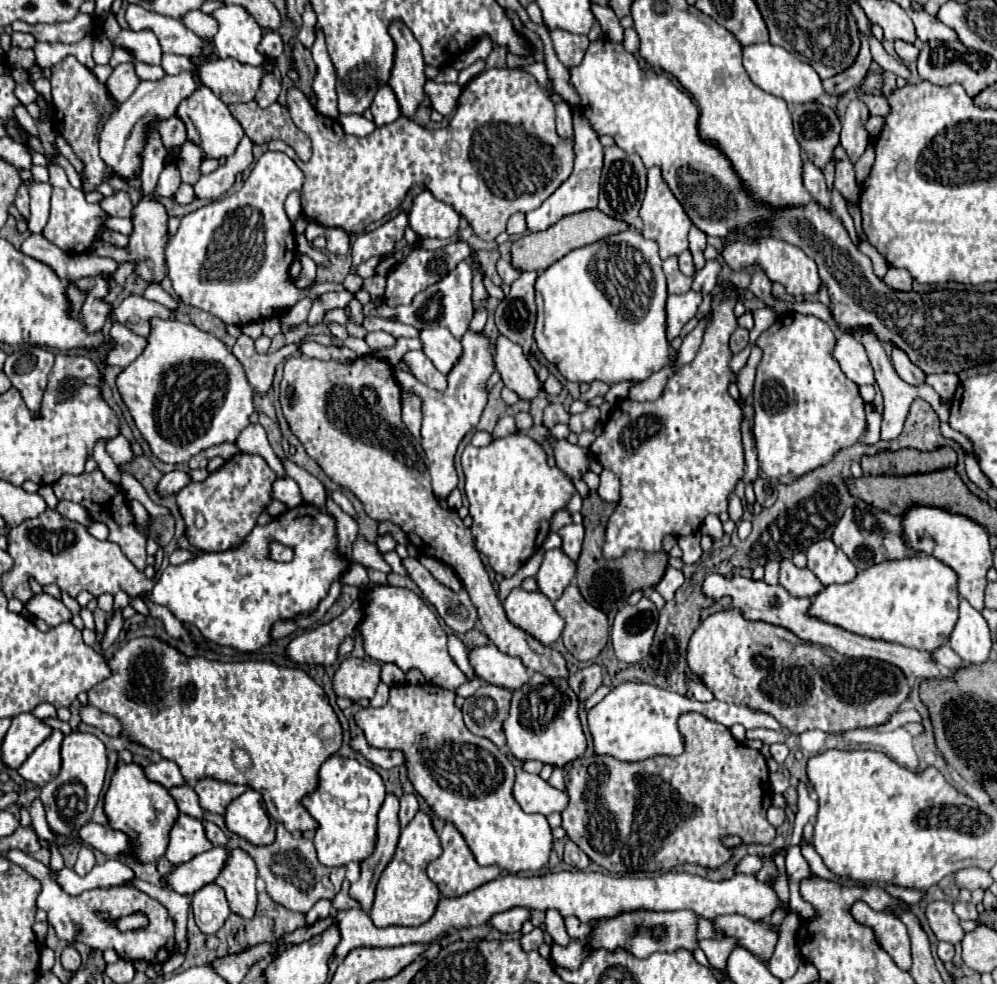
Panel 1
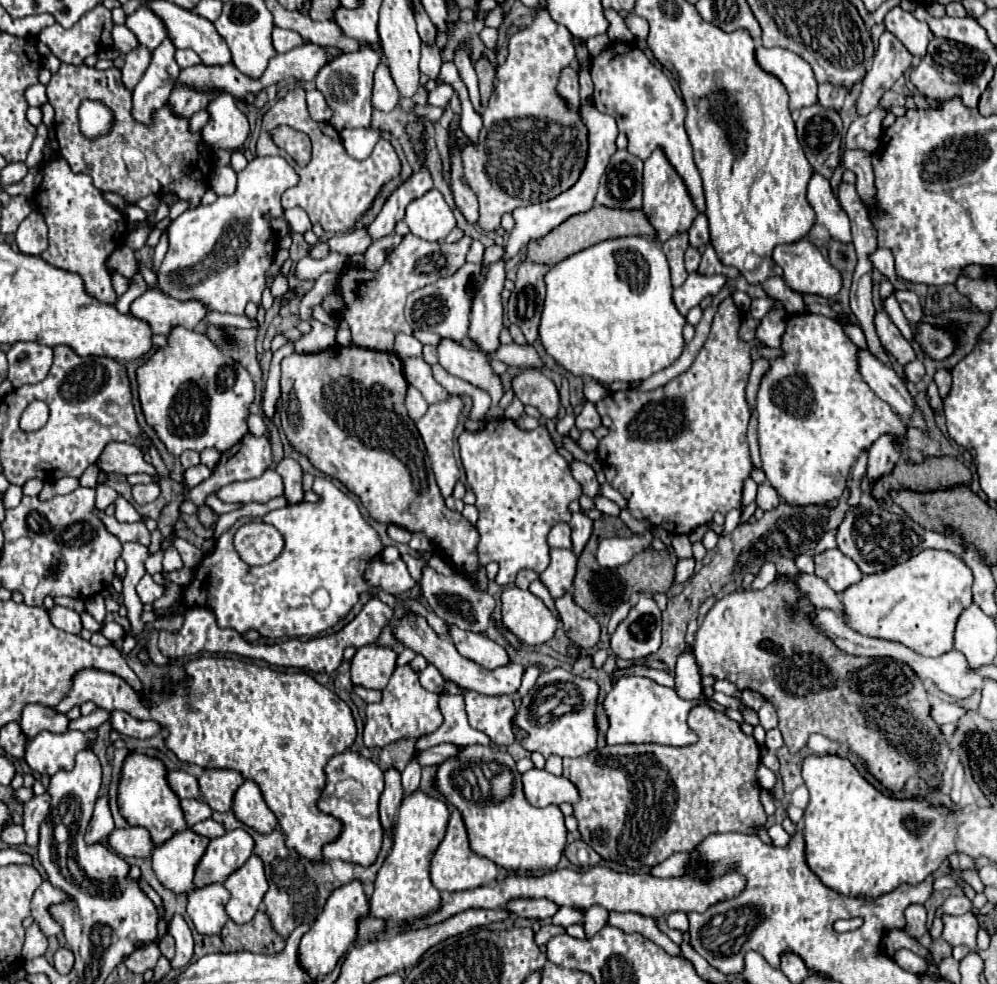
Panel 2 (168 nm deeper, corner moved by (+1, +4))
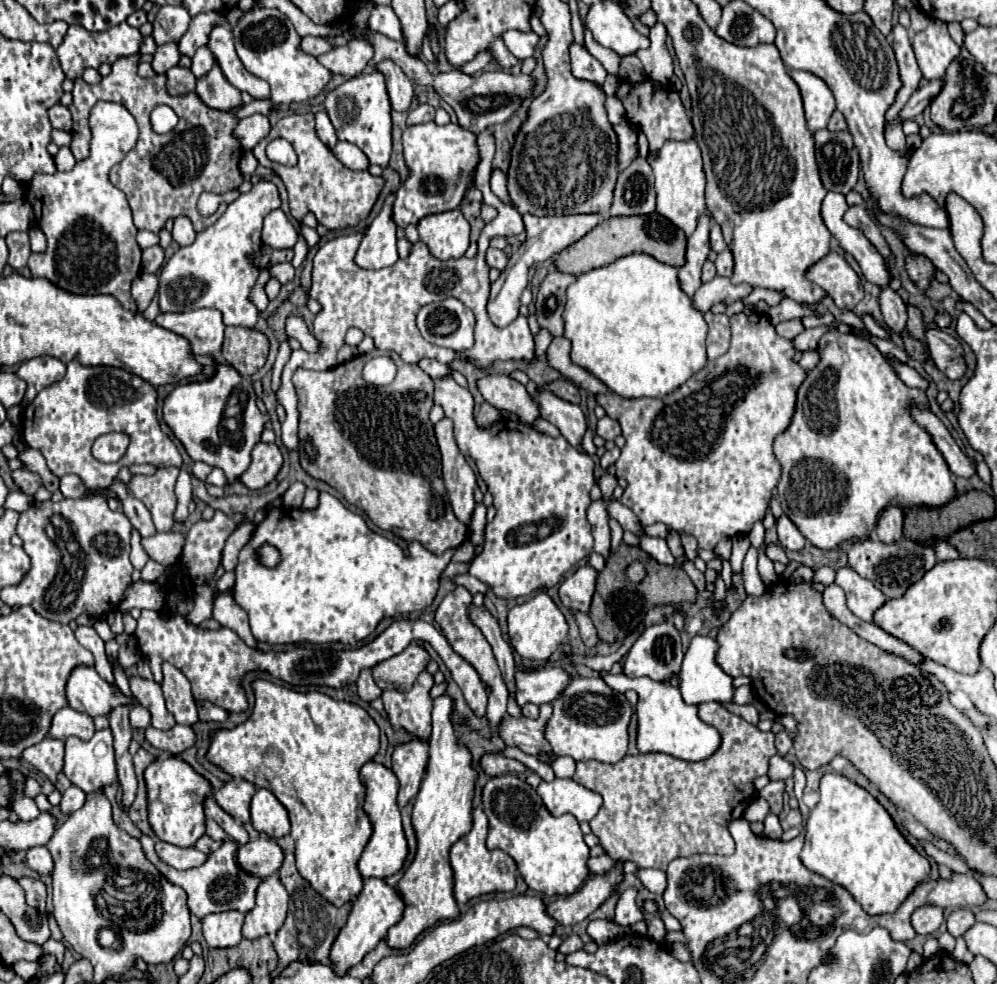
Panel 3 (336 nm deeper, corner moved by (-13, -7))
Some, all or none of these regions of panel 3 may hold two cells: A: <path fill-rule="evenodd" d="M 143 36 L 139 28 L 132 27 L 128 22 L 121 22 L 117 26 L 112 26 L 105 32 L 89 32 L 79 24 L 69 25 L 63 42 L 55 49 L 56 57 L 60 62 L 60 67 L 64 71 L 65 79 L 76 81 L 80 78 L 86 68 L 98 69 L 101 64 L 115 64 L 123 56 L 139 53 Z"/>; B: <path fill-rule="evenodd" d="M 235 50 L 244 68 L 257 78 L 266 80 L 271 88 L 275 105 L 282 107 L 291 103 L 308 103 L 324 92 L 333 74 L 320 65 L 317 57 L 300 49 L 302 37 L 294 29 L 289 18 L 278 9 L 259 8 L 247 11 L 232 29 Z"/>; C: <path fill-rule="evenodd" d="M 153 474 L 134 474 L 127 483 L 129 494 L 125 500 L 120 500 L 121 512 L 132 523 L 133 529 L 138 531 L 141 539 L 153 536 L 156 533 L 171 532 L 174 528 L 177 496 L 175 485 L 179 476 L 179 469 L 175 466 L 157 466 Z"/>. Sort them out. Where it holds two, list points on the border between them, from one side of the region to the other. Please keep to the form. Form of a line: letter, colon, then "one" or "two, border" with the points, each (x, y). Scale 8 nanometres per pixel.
A: one
B: one
C: two, border (130, 495), (138, 499), (149, 512), (157, 532)

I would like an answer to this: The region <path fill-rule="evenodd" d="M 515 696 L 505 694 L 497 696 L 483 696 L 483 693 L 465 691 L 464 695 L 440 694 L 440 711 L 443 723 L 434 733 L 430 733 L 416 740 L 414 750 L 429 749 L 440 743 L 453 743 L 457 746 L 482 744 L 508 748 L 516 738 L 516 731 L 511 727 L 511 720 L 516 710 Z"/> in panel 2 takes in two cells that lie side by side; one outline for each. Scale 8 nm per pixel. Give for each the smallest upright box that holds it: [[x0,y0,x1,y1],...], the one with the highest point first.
[[464,690,516,748],[414,692,491,750]]

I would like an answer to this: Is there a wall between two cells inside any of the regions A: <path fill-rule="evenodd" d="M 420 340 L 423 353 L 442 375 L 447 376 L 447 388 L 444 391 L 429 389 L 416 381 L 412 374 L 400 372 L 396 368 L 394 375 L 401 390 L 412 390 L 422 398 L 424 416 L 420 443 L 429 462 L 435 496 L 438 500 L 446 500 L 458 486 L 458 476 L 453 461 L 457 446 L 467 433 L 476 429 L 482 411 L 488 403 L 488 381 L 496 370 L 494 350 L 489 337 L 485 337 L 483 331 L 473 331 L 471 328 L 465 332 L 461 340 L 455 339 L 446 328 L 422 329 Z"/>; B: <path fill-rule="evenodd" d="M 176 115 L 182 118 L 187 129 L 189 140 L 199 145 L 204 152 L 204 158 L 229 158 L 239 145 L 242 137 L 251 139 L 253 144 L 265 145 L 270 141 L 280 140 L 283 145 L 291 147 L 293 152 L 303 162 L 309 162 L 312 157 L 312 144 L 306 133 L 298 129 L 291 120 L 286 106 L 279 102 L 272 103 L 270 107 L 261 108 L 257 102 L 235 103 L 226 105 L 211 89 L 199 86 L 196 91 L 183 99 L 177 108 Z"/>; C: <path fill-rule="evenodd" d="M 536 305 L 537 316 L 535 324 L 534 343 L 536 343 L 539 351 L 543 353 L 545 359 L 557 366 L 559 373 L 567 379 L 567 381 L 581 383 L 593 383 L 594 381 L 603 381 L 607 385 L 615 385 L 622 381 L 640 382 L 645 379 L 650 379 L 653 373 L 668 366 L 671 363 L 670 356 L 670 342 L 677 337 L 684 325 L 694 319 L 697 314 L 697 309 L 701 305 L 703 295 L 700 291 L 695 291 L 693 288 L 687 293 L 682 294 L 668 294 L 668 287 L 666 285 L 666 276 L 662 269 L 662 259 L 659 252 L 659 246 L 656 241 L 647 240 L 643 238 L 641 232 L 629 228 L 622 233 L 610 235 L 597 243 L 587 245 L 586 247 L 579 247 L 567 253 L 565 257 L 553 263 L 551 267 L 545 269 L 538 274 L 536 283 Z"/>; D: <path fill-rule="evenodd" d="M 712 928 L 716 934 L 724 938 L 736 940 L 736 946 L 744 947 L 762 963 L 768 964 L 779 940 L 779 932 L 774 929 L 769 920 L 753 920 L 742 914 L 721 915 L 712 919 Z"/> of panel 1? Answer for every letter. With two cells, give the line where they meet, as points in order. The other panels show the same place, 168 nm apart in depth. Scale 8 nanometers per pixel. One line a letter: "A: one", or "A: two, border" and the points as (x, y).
A: two, border (461, 340), (461, 356), (448, 375)
B: two, border (228, 105), (228, 111), (239, 123), (245, 135)
C: two, border (668, 294), (665, 301), (666, 336), (670, 341)
D: one

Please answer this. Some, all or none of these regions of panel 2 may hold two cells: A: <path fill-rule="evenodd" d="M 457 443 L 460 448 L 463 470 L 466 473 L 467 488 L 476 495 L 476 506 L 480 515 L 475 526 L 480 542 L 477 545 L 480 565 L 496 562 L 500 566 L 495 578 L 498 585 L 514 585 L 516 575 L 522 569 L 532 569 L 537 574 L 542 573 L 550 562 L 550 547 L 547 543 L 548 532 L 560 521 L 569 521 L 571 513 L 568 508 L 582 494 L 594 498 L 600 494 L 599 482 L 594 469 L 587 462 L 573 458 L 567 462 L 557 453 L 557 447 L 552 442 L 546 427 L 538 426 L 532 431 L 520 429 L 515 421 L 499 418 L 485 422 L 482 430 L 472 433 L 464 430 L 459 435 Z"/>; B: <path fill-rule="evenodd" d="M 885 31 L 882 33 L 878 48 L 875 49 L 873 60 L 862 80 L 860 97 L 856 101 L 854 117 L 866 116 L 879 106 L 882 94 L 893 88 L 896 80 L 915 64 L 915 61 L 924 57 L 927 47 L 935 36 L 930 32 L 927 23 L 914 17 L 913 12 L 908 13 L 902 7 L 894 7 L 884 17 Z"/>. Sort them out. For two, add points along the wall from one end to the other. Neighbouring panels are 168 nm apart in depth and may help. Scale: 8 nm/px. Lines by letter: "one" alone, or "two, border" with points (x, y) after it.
A: two, border (568, 462), (569, 471), (581, 487), (583, 493)
B: two, border (886, 30), (888, 29), (916, 59)

